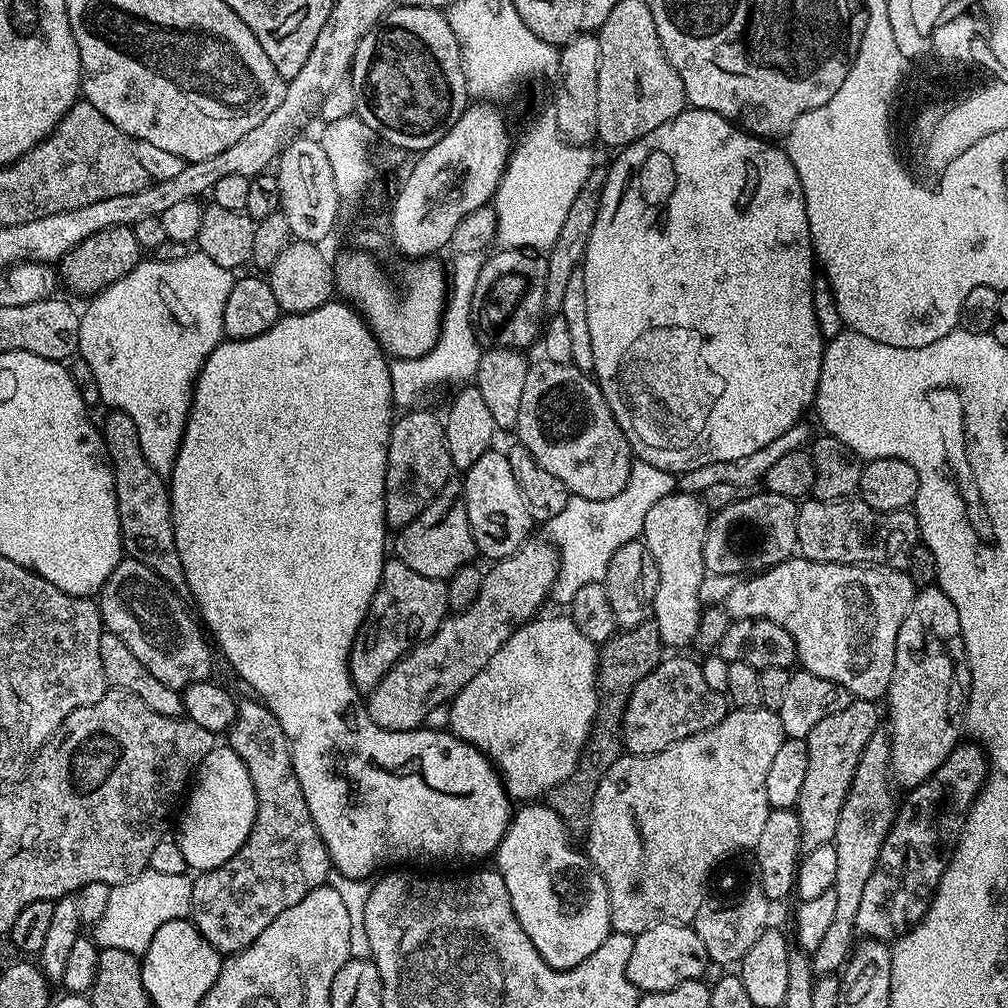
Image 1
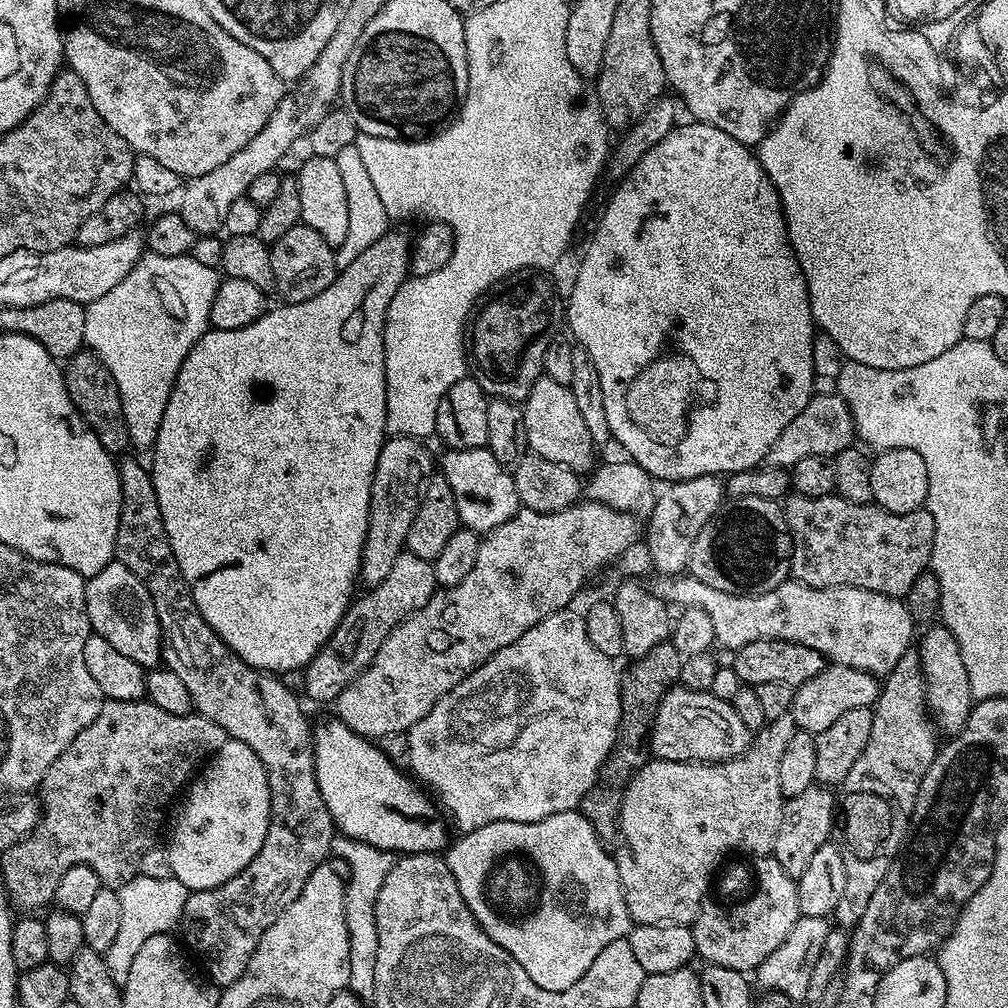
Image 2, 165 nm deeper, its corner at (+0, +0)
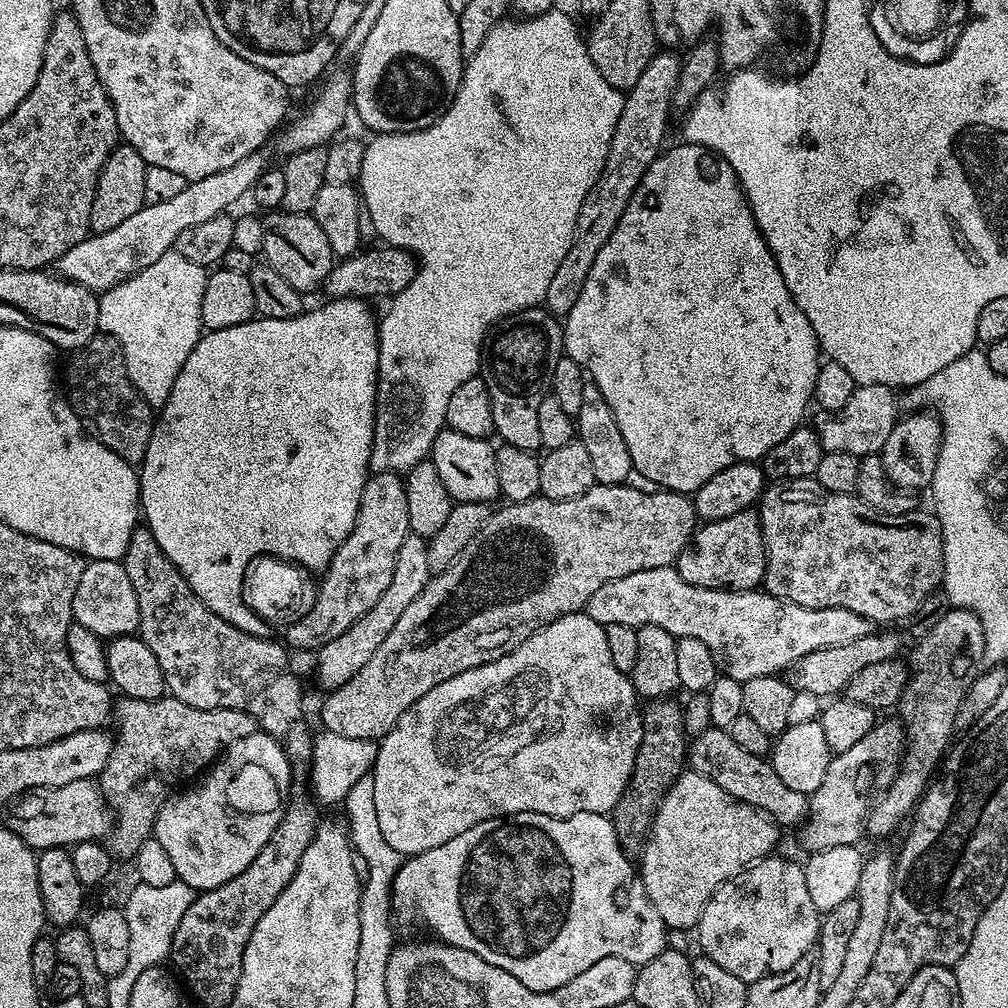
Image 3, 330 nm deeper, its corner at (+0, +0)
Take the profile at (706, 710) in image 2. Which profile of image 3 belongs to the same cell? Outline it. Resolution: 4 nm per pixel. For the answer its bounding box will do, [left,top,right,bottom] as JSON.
[686,726,809,829]

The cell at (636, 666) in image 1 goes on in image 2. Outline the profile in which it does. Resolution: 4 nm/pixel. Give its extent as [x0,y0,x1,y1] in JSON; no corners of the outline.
[579,642,681,846]

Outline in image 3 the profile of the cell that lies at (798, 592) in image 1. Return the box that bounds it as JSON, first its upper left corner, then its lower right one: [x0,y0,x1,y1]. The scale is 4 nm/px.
[586,566,870,682]

